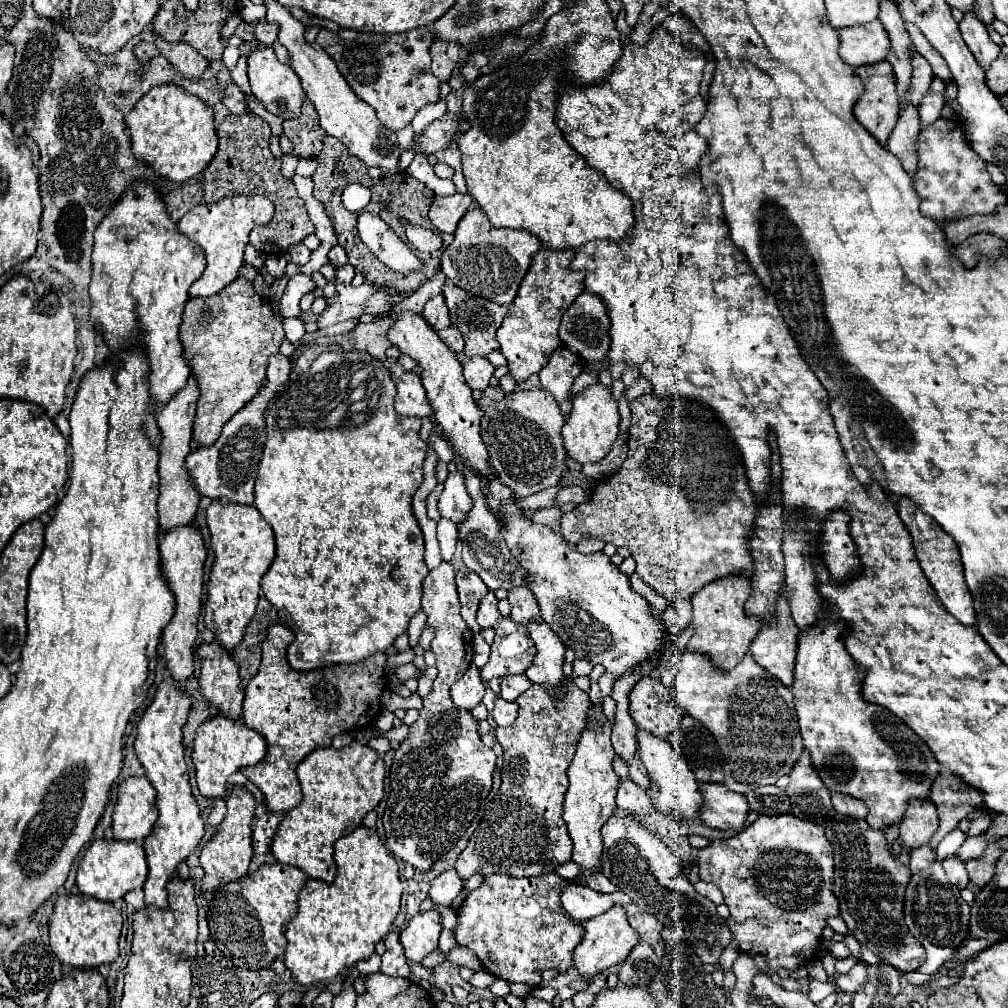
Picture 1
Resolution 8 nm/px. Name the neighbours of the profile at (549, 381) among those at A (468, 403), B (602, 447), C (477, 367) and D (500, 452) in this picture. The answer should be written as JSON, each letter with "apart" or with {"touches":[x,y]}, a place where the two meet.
{"A":"apart","B":{"touches":[571,406]},"C":"apart","D":{"touches":[555,400]}}

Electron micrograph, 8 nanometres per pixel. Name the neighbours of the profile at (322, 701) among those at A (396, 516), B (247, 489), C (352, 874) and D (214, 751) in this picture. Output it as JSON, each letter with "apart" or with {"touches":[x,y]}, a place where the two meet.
{"A":{"touches":[318,667]},"B":"apart","C":"apart","D":{"touches":[263,738]}}

